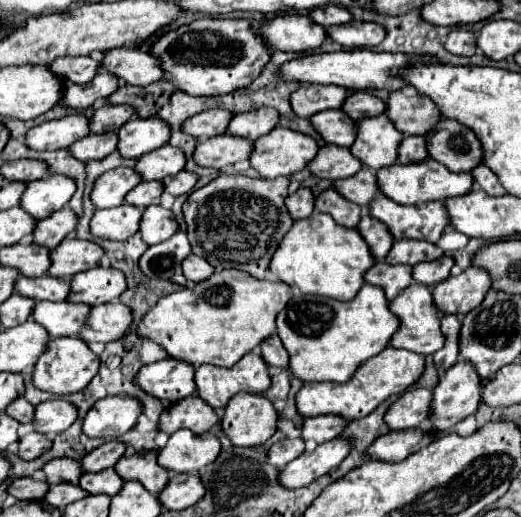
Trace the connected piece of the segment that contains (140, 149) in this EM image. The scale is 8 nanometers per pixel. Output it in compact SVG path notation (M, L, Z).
M131 118L117 132L117 150L123 158L139 158L167 144L169 126L159 118Z

